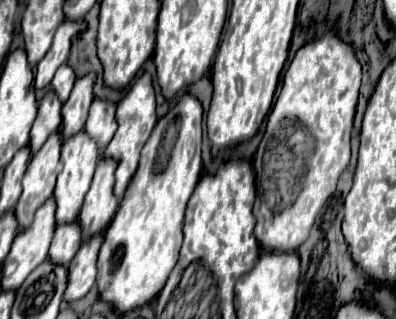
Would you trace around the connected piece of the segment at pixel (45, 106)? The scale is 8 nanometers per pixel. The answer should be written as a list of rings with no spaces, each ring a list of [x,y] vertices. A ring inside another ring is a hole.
[[[48,92],[42,98],[42,102],[38,106],[38,116],[36,116],[32,132],[30,132],[28,146],[30,146],[32,154],[36,154],[42,148],[42,144],[48,140],[48,136],[60,128],[60,122],[62,122],[60,108],[62,108],[62,102],[58,100],[58,96],[54,92]]]

